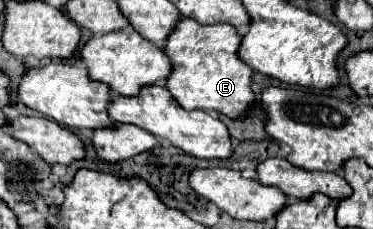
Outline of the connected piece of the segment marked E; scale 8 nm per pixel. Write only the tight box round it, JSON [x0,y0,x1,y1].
[163,18,255,118]

